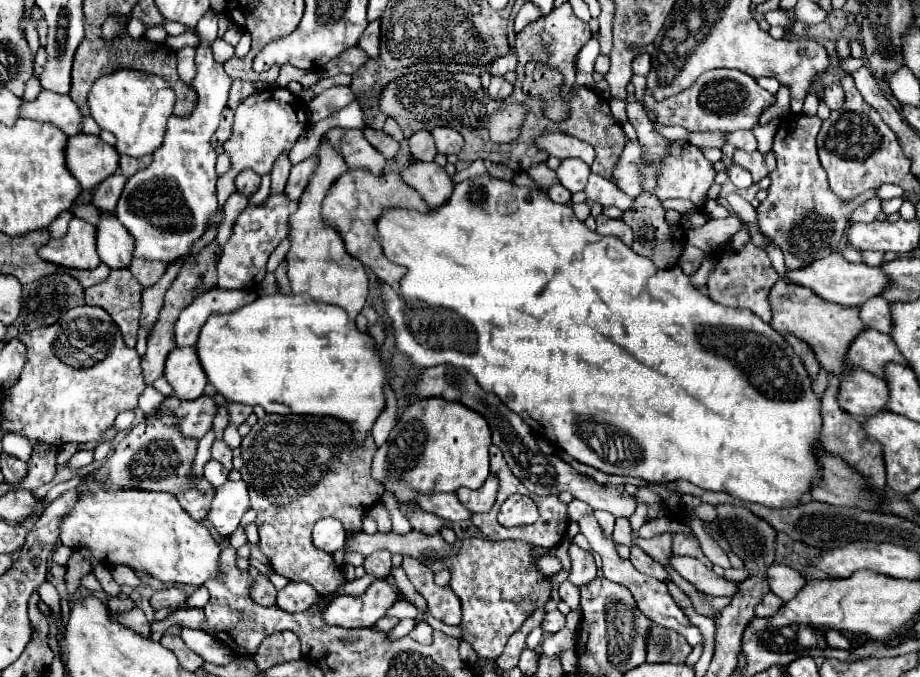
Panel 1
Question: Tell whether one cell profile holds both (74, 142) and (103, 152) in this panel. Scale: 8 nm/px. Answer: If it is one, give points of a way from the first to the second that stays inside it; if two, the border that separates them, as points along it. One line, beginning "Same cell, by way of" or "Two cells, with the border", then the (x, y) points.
Same cell, by way of (89, 147)

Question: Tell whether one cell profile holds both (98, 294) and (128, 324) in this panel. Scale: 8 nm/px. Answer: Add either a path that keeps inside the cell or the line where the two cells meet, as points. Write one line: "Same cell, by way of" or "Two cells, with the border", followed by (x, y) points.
Same cell, by way of (101, 302), (114, 312)

